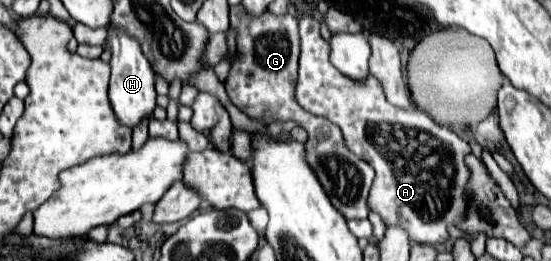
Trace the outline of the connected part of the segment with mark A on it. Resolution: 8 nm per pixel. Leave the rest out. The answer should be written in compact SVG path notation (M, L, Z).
M303 18L299 20L299 36L301 36L301 58L299 58L299 80L297 80L297 102L311 114L315 116L323 116L327 118L329 122L337 124L343 132L343 138L347 142L347 148L355 154L359 154L365 162L369 162L373 168L375 168L375 180L373 180L373 186L371 186L371 192L369 192L369 208L379 212L381 218L385 220L385 224L401 224L407 232L409 232L409 238L411 242L417 242L417 244L441 244L449 238L447 234L447 226L449 224L457 224L459 222L459 214L463 214L463 186L467 184L467 166L463 162L463 156L467 154L469 150L469 144L465 140L461 140L455 132L451 132L449 128L445 126L439 126L435 124L425 112L419 112L419 110L399 110L395 106L391 106L387 100L385 100L385 94L379 86L379 82L375 82L375 78L371 76L367 82L363 82L363 86L359 86L357 82L351 82L349 78L343 78L343 74L339 74L339 70L335 70L335 66L329 62L329 44L321 38L319 34L319 24L317 22L311 22L311 18Z

